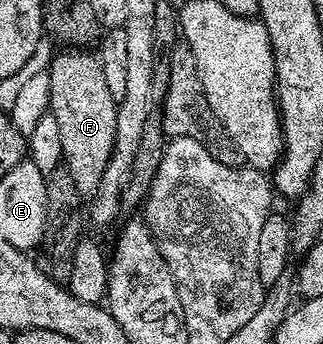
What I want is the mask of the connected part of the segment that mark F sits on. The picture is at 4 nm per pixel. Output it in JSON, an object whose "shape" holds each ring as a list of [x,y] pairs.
{"shape":[[[63,49],[46,72],[51,103],[49,114],[57,120],[61,132],[62,164],[69,169],[80,196],[90,197],[101,185],[105,165],[115,152],[118,102],[105,86],[105,73],[101,73],[98,58],[90,50]]]}

